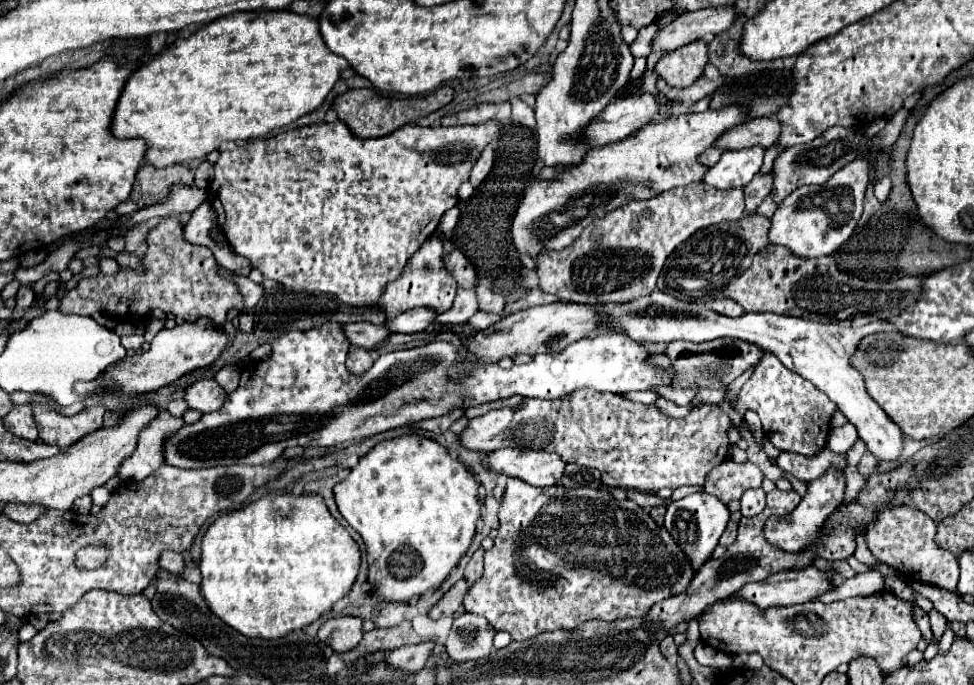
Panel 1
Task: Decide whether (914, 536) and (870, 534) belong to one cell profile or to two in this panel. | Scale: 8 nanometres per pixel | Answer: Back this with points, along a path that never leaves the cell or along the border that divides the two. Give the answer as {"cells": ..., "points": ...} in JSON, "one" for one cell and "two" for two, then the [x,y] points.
{"cells":"one","points":[[897,530],[889,542]]}

